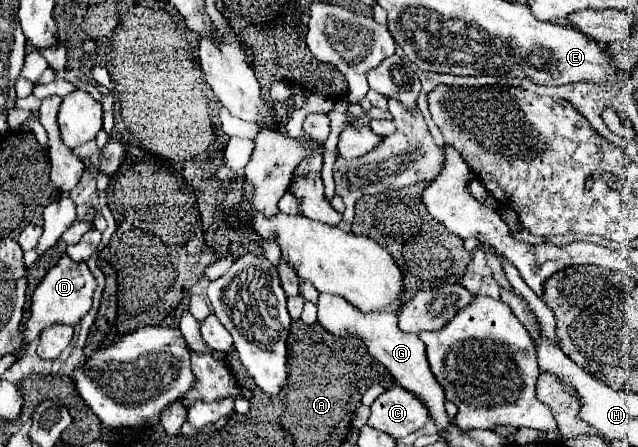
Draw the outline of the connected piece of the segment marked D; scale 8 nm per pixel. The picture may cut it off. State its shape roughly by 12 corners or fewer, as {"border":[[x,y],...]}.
{"border":[[67,255],[33,291],[25,343],[53,323],[79,323],[95,279]]}

